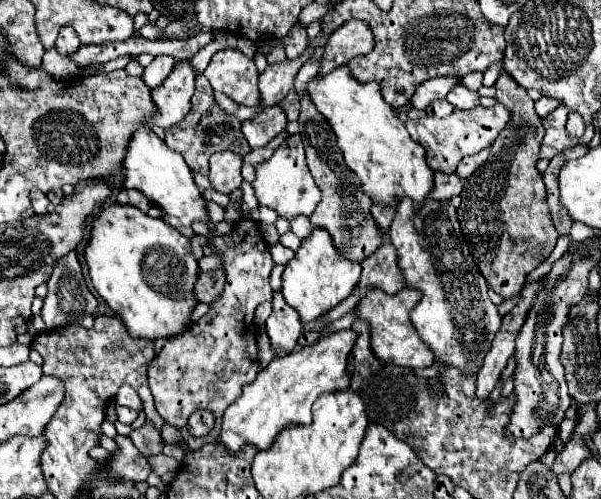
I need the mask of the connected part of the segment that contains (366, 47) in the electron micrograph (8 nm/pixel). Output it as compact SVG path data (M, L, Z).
M351 19L347 25L339 27L331 33L323 61L319 67L319 75L327 75L329 71L347 65L351 59L367 55L373 51L373 33L371 29L357 19Z

